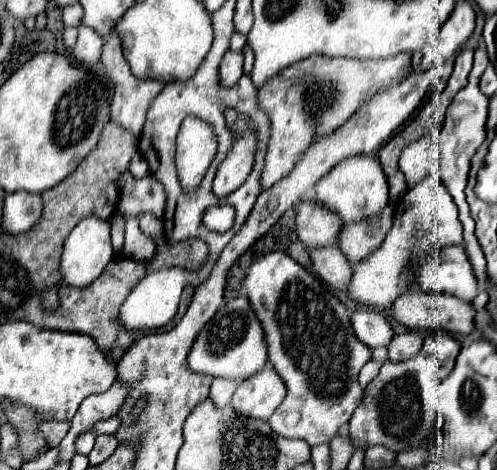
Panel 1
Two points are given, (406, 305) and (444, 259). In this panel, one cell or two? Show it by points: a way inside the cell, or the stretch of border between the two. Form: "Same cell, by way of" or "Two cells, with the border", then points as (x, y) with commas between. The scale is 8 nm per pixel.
Two cells, with the border (415, 287), (421, 289), (422, 291), (433, 291), (438, 293), (454, 295), (454, 297), (457, 297), (458, 299), (463, 299), (467, 302), (471, 302)

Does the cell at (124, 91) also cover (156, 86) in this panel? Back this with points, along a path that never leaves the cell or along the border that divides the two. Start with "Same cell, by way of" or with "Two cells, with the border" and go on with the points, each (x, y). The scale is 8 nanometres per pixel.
Same cell, by way of (146, 89)

